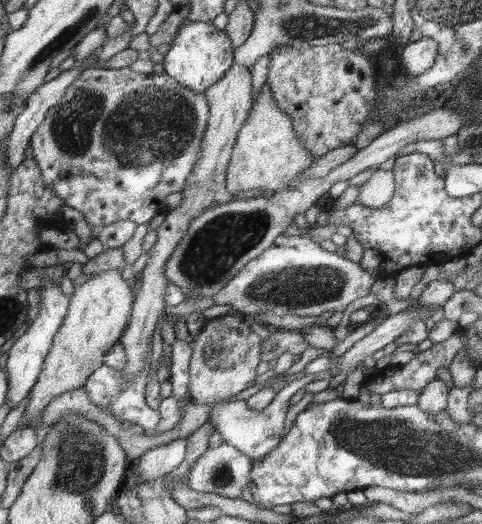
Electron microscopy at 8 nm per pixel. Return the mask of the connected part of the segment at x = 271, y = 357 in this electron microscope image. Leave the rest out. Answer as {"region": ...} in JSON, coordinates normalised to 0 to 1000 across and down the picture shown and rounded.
{"region":[[[564,628],[562,641],[541,649],[541,687],[566,695],[589,674],[624,677],[637,664],[639,655],[622,632]]]}

